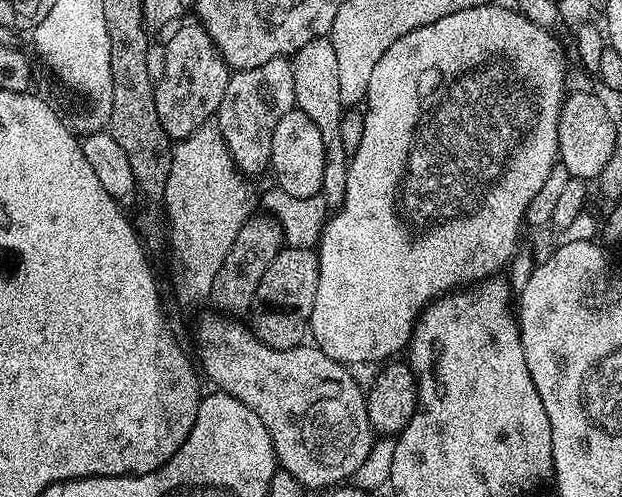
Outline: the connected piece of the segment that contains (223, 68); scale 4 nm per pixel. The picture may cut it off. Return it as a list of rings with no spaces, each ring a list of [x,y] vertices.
[[[190,22],[179,25],[184,27],[174,28],[176,31],[163,51],[163,72],[160,75],[158,72],[154,84],[157,117],[161,121],[161,129],[165,129],[173,141],[189,137],[218,112],[229,78],[227,62],[219,55],[209,33],[198,22]]]

